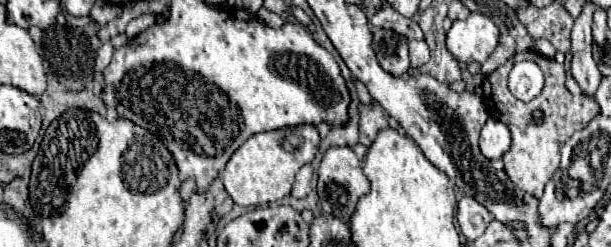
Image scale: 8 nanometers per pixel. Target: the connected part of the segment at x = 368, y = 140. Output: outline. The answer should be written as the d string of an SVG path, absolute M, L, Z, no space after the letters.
M375 103L373 107L361 105L361 107L359 107L359 113L361 113L361 125L359 125L361 139L359 139L359 143L365 145L365 147L371 147L371 143L373 143L375 137L377 137L377 133L389 127L387 117L385 117L383 109L381 109L377 103Z

